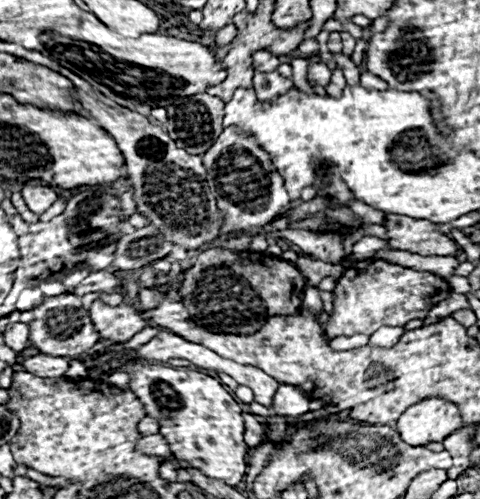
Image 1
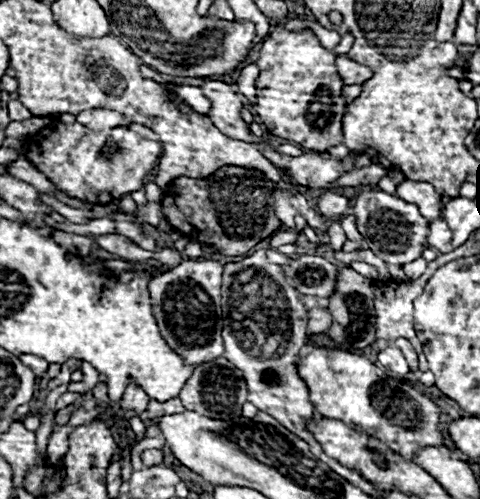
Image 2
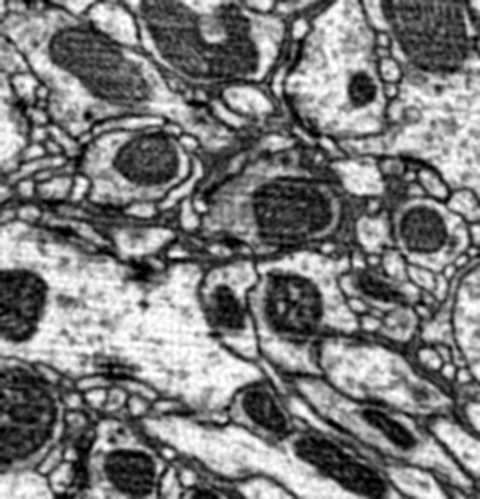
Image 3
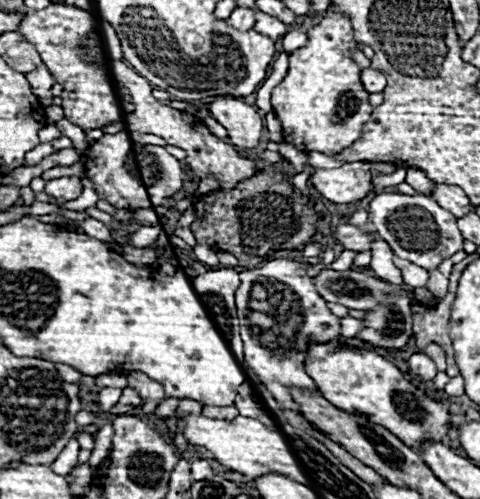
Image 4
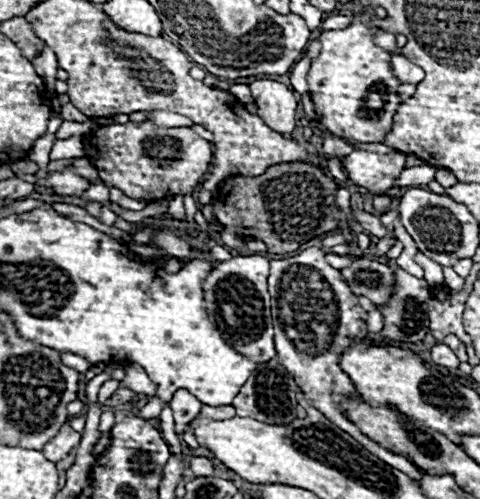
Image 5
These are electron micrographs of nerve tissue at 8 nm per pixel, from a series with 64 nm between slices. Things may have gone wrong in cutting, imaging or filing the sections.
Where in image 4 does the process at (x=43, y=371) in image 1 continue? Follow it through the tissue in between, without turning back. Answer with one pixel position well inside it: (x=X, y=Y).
(x=452, y=198)

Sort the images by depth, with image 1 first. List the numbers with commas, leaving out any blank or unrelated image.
1, 2, 5, 4, 3

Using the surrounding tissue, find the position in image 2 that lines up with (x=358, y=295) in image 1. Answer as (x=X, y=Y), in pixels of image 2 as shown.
(x=111, y=169)

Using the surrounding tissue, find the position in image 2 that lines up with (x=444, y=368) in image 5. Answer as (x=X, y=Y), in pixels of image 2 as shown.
(x=393, y=374)

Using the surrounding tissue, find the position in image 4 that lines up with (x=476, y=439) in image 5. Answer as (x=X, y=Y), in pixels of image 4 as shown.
(x=445, y=456)

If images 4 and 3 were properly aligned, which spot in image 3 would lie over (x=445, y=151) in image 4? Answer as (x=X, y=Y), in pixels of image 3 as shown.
(x=456, y=151)

